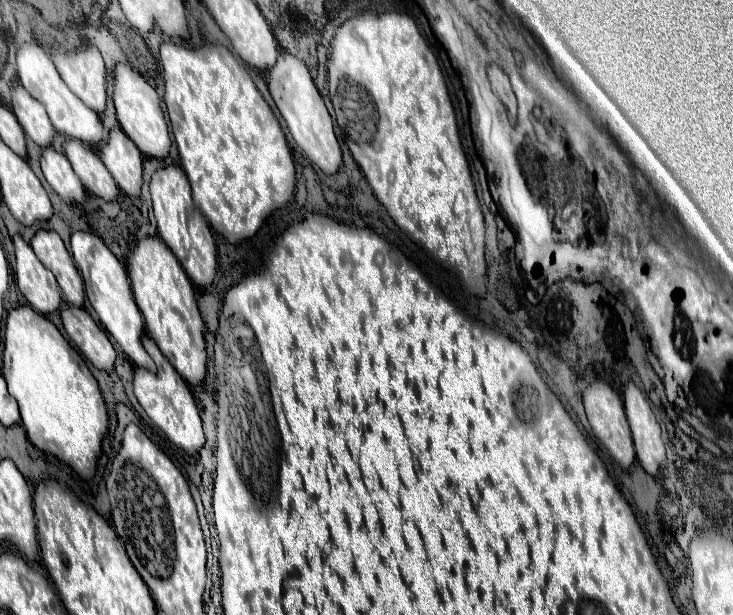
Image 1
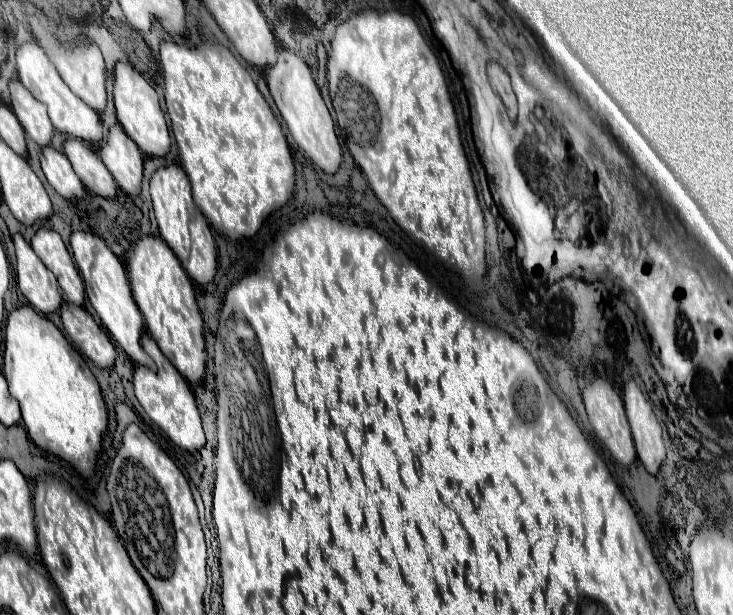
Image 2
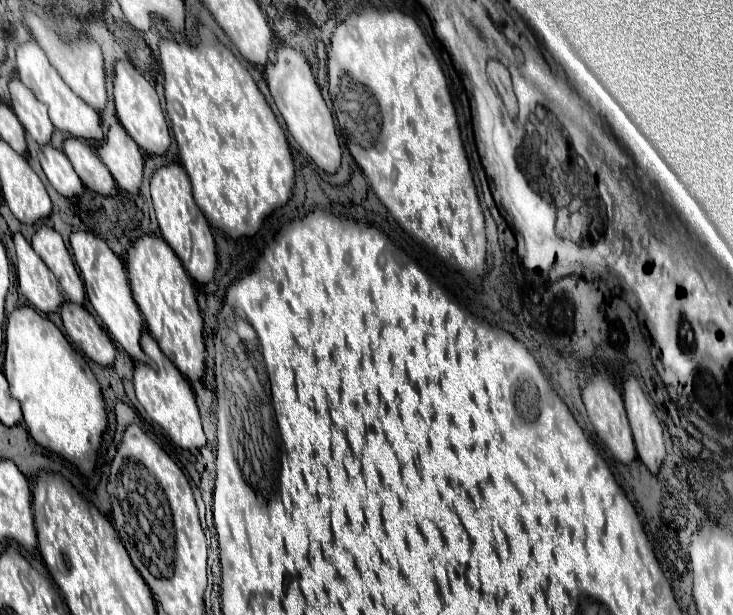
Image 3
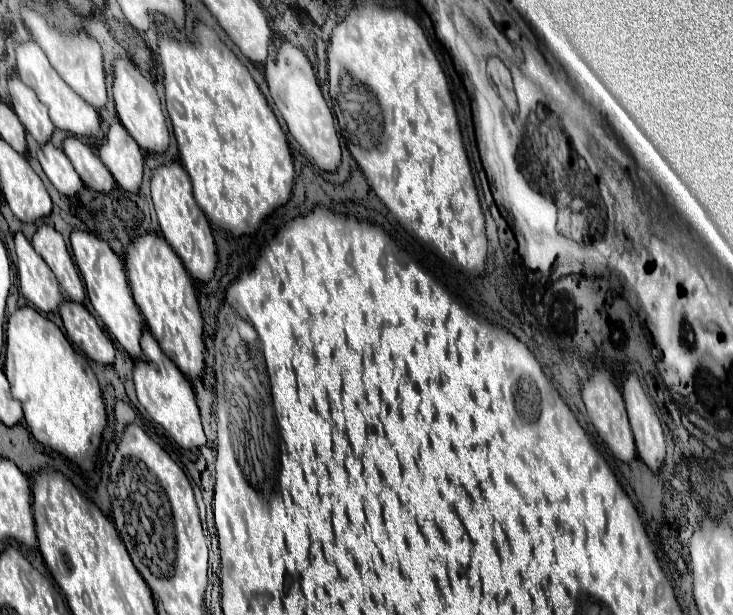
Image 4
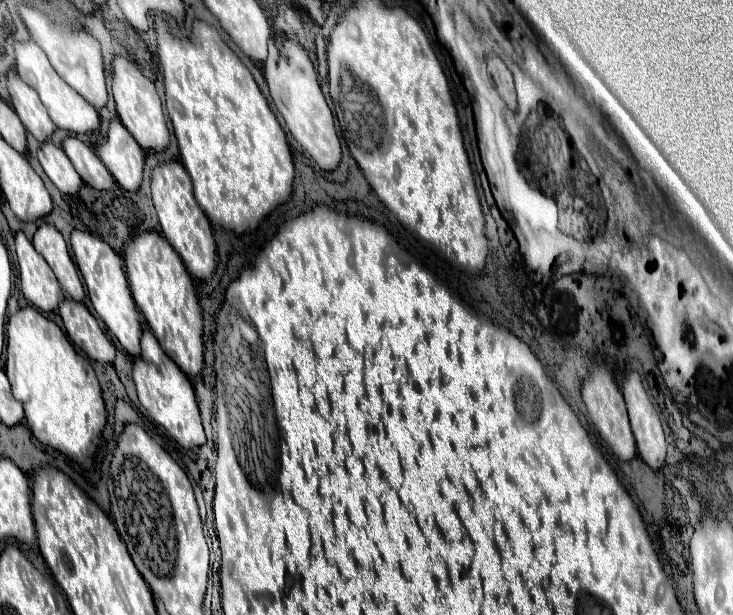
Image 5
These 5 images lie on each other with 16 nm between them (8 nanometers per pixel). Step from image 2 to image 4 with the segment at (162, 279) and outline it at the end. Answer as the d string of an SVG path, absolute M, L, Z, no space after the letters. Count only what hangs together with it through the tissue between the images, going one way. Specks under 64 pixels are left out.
M144 234L144 236L140 236L140 240L134 240L126 250L126 272L128 272L128 282L132 288L134 302L138 304L140 312L144 314L148 330L152 332L156 342L160 344L162 352L178 366L178 370L188 380L200 378L202 370L204 370L204 340L202 340L204 322L202 322L200 306L198 306L198 300L194 294L192 278L184 270L184 266L180 264L180 258L176 256L176 252L172 252L172 248L168 248L168 244L164 244L162 236Z

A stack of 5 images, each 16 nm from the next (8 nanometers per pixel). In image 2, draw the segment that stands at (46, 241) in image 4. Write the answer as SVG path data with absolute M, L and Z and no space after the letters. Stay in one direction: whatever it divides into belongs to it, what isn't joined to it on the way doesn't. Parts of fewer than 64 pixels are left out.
M40 228L34 238L32 238L32 248L36 252L36 256L44 262L44 266L56 276L62 292L64 292L64 300L76 306L84 304L84 282L82 276L78 274L72 256L68 254L62 238L58 232L48 230L48 228Z

